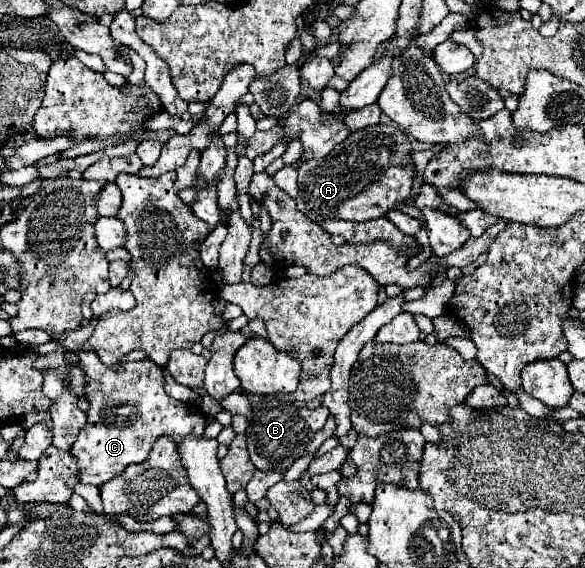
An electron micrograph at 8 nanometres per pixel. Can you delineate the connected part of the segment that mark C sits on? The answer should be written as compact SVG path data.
M78 351L80 365L86 377L84 397L90 403L86 411L86 425L78 433L70 453L78 461L80 483L104 485L120 475L128 465L142 463L154 441L168 435L172 441L182 441L186 435L204 435L204 413L198 405L188 405L172 399L164 391L162 369L152 361L128 361L114 365L114 369L100 363L94 351Z

